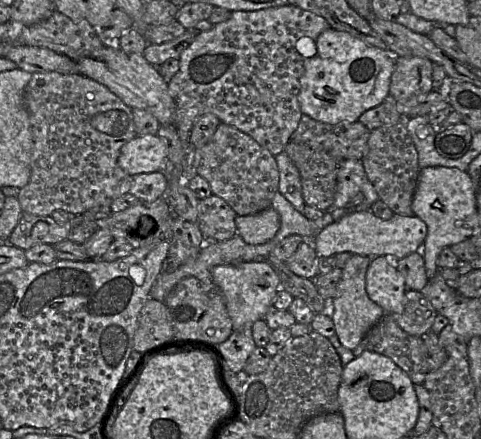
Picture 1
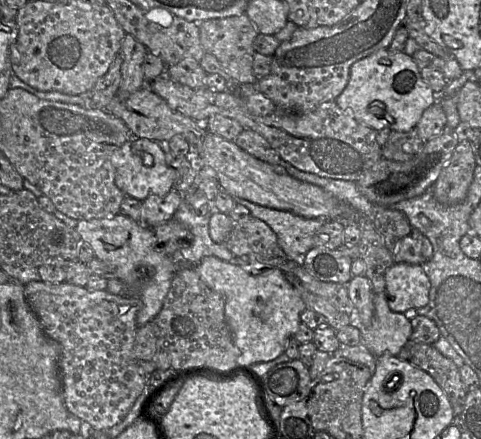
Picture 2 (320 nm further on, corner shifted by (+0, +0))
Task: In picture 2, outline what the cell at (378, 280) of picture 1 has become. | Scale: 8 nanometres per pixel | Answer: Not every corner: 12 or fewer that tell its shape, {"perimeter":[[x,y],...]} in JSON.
{"perimeter":[[395,263],[385,298],[406,313],[429,302],[424,265]]}

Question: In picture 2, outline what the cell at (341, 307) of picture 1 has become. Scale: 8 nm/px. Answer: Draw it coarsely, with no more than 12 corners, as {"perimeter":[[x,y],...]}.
{"perimeter":[[375,293],[373,321],[360,326],[376,358],[398,356],[410,341],[410,319]]}

